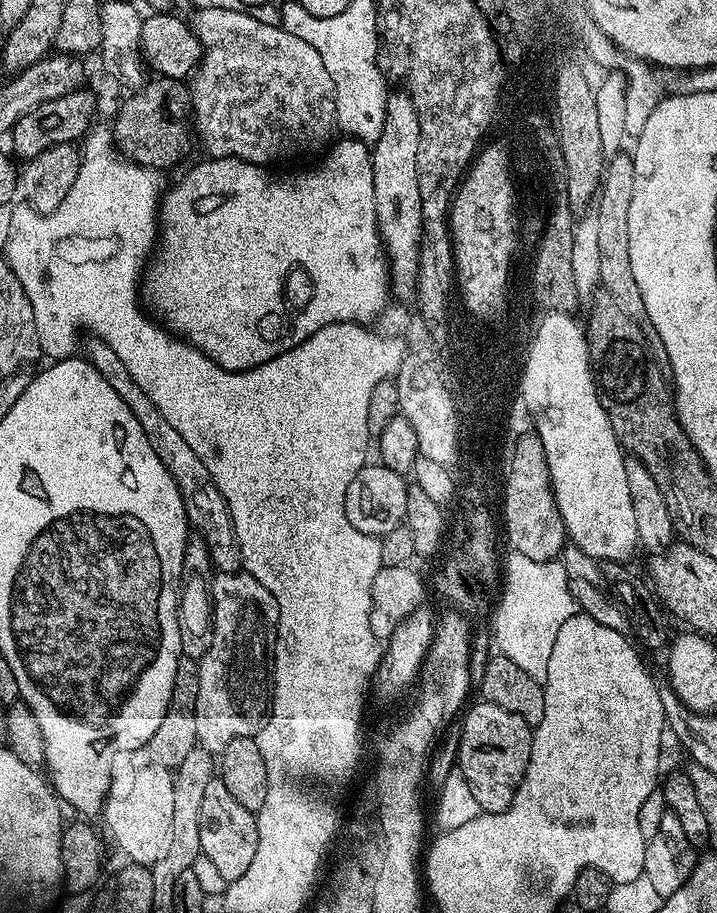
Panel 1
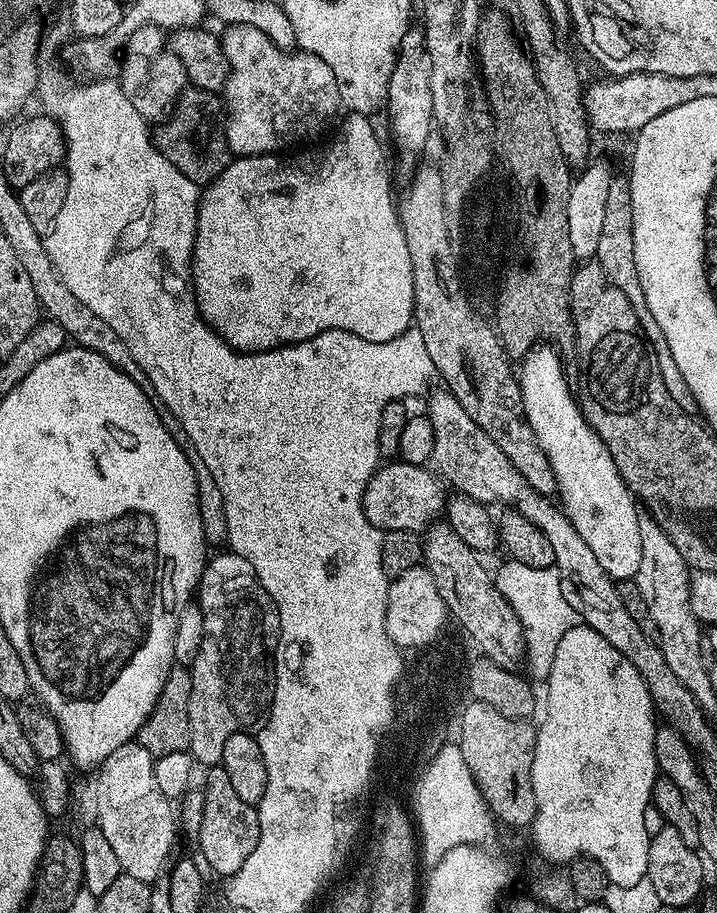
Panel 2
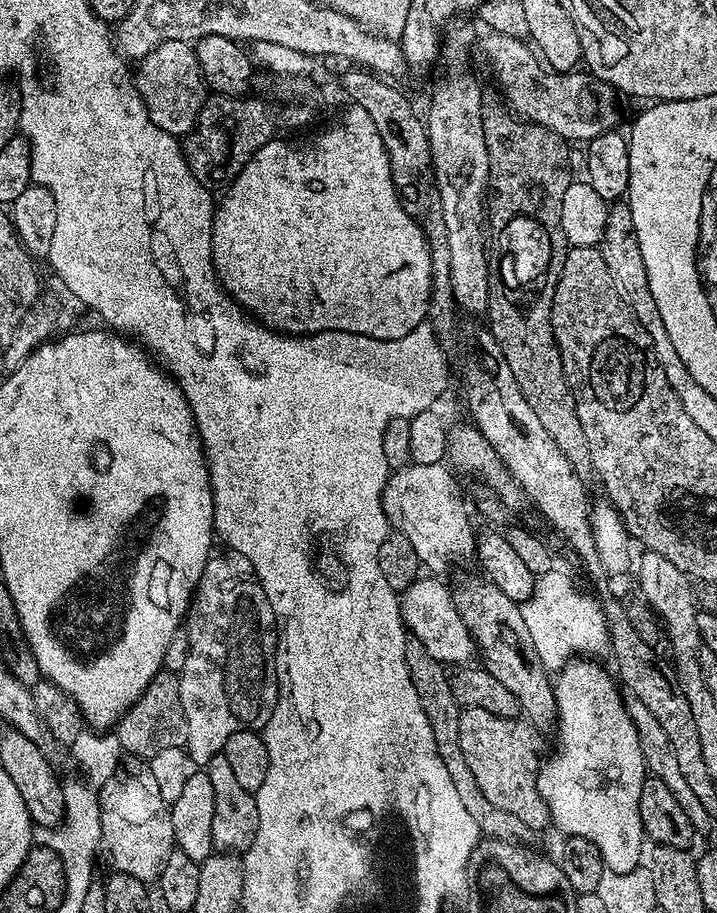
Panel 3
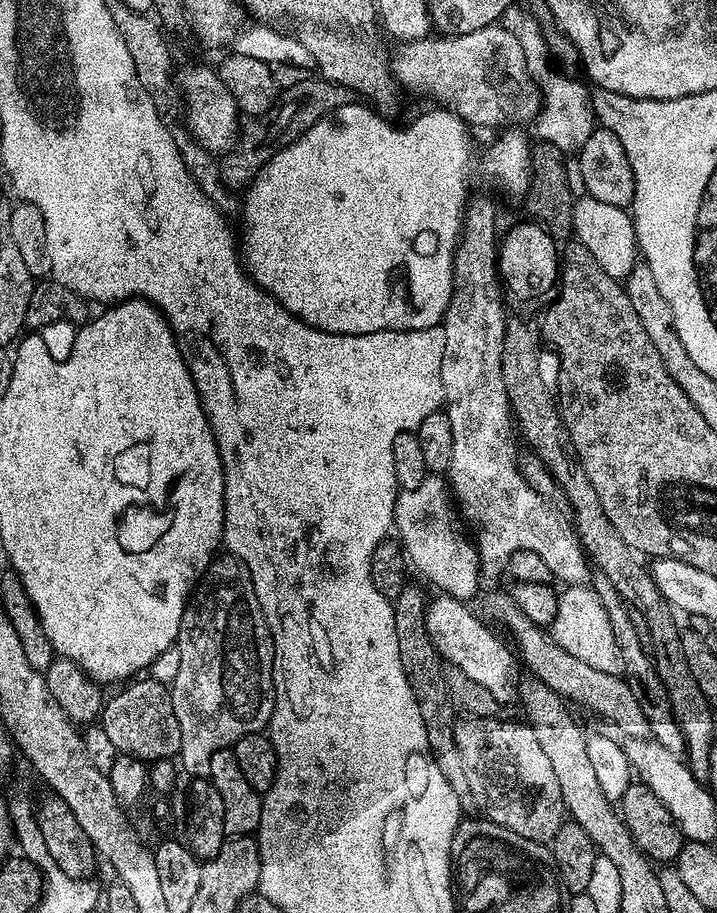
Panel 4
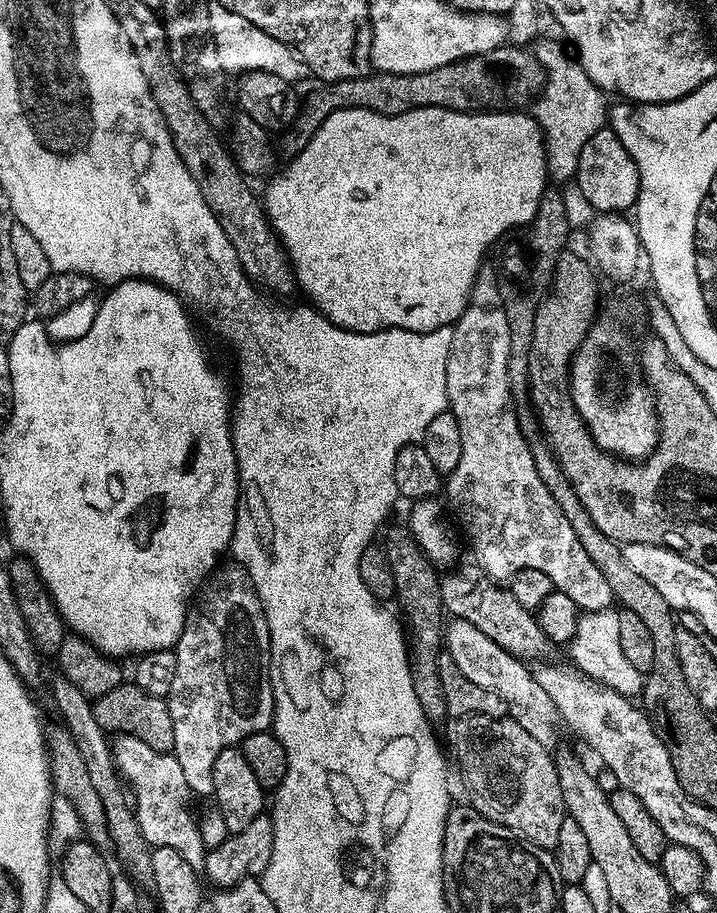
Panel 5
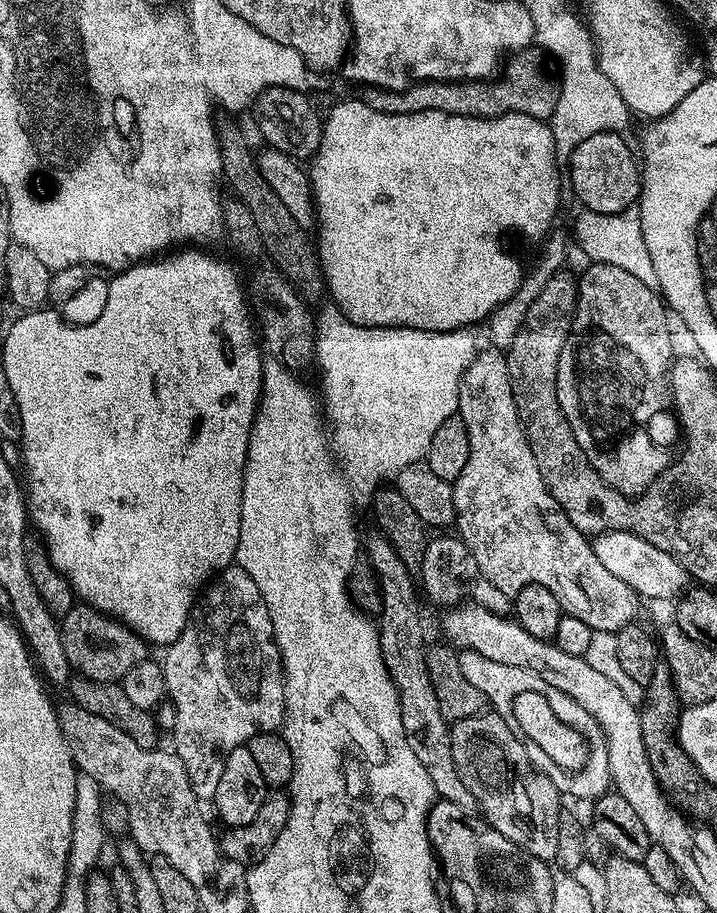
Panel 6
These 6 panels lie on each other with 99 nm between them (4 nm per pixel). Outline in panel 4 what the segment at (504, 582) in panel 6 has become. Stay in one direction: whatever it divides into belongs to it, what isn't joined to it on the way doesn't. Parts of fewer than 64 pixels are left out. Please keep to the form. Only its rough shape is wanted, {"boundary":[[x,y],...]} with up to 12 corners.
{"boundary":[[467,201],[442,321],[446,473],[483,567],[590,562],[516,460],[496,208]]}

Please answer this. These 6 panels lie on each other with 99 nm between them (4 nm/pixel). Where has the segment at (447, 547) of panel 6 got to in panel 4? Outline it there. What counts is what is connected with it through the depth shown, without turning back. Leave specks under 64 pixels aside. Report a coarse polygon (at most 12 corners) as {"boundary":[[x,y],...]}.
{"boundary":[[507,591],[483,615],[512,635],[535,679],[573,705],[613,720],[625,737],[649,735],[623,675],[566,654]]}

